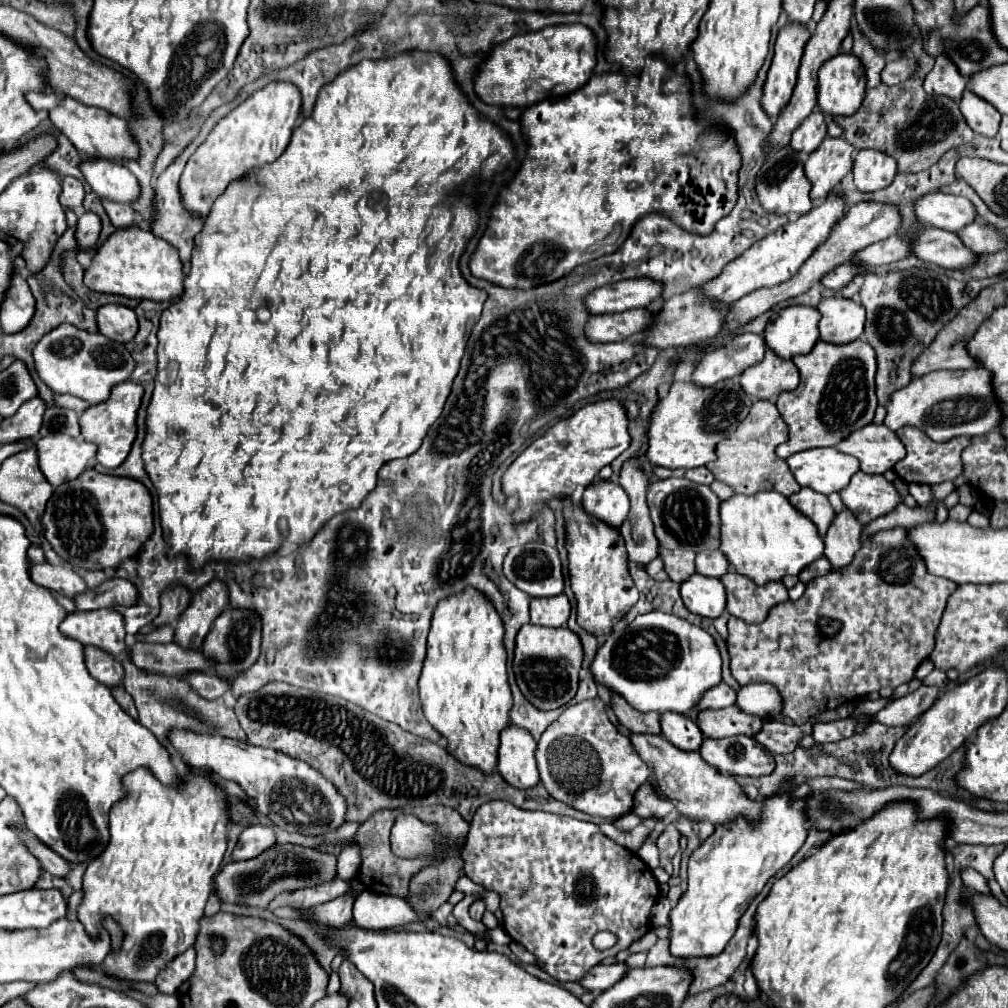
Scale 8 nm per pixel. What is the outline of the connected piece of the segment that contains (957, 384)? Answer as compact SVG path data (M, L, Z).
M977 366L971 370L937 370L921 378L913 378L911 384L893 392L887 402L885 426L899 430L913 426L925 432L935 442L947 442L955 436L979 436L995 430L1001 422L1001 406L993 394L991 374Z

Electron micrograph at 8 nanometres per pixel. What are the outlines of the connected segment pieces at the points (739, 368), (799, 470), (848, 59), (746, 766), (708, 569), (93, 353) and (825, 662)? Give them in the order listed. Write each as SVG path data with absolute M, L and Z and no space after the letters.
M739 334L725 348L707 352L693 372L693 382L699 386L713 386L719 380L737 378L745 368L763 360L767 346L763 336Z
M811 448L787 460L795 480L821 494L841 492L851 476L859 470L859 460L839 452L837 448Z
M841 52L819 68L817 102L829 116L851 116L865 96L865 68L855 54Z
M729 736L723 740L705 738L699 752L707 764L731 776L767 776L775 770L773 754L751 736Z
M715 550L715 552L699 552L697 554L697 572L703 574L703 576L715 576L715 578L721 578L723 574L729 572L729 562L725 560L723 552L721 550Z
M61 324L39 340L33 348L35 370L39 378L55 392L55 394L71 394L87 400L89 404L99 404L109 398L111 386L125 382L135 362L123 344L105 338L103 334L91 334L87 330L75 328L71 324Z
M893 528L893 530L883 530L883 532L877 532L873 536L869 536L867 540L863 540L863 546L861 550L855 554L855 560L843 568L843 570L831 570L827 576L819 576L815 580L811 580L807 584L807 590L805 594L793 602L793 600L787 600L787 604L779 604L775 608L771 608L769 616L765 622L761 624L747 624L743 622L741 618L735 618L731 616L729 622L727 622L727 630L729 630L729 636L727 636L727 650L729 650L729 658L731 658L731 674L733 678L741 684L741 686L747 686L747 684L753 684L753 682L767 682L767 684L773 684L777 688L777 692L781 694L781 700L783 700L783 706L781 706L781 714L791 718L793 724L801 726L805 724L807 720L811 720L815 714L819 712L825 712L825 710L835 710L839 708L841 704L845 702L851 702L855 698L863 698L871 692L877 692L881 688L897 688L899 684L905 684L913 678L917 666L929 658L931 650L933 650L933 644L935 644L935 628L939 626L939 620L941 620L941 614L945 610L945 604L947 604L947 598L951 596L951 592L957 588L955 582L951 580L945 580L945 578L939 578L939 576L931 576L921 560L921 556L917 554L917 550L911 546L911 542L907 540L907 530L905 528Z

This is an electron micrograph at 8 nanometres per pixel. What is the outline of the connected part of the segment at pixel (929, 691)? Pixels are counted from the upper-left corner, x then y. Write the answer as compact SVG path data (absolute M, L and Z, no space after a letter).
M919 686L915 692L893 700L887 704L875 720L887 726L909 726L919 714L923 714L935 700L939 698L939 688L929 688L929 686Z

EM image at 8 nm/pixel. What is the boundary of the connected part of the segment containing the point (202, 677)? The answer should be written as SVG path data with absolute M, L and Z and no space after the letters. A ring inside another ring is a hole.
M191 672L187 676L183 676L185 682L189 682L189 686L205 700L215 700L219 696L225 694L225 690L229 690L229 682L219 678L217 674L209 674L209 672Z

